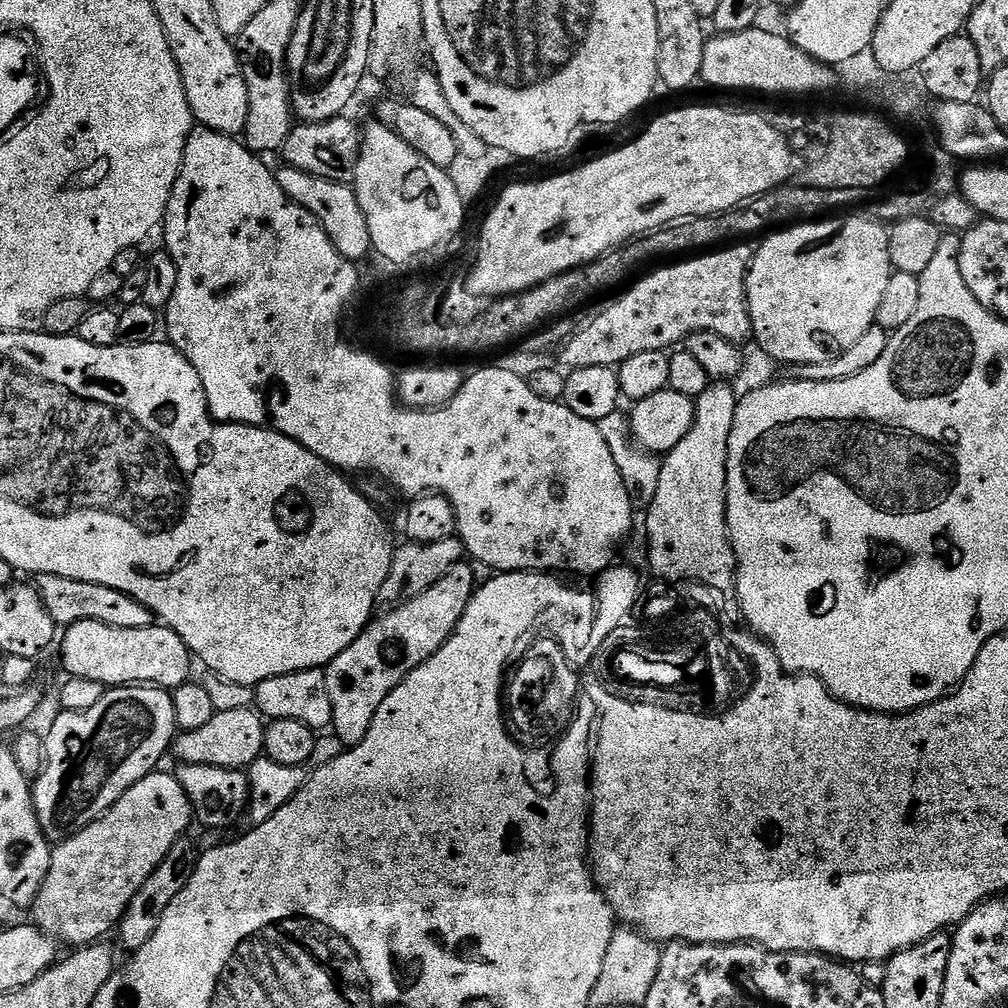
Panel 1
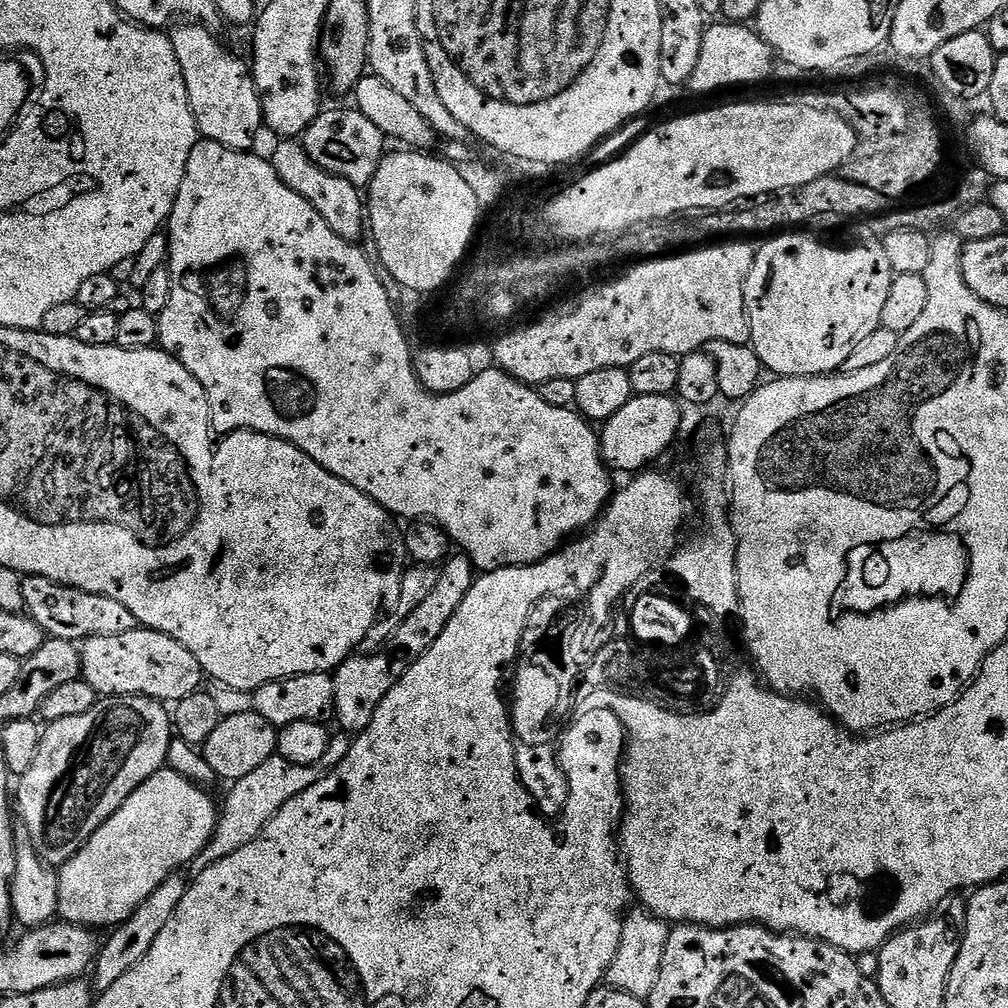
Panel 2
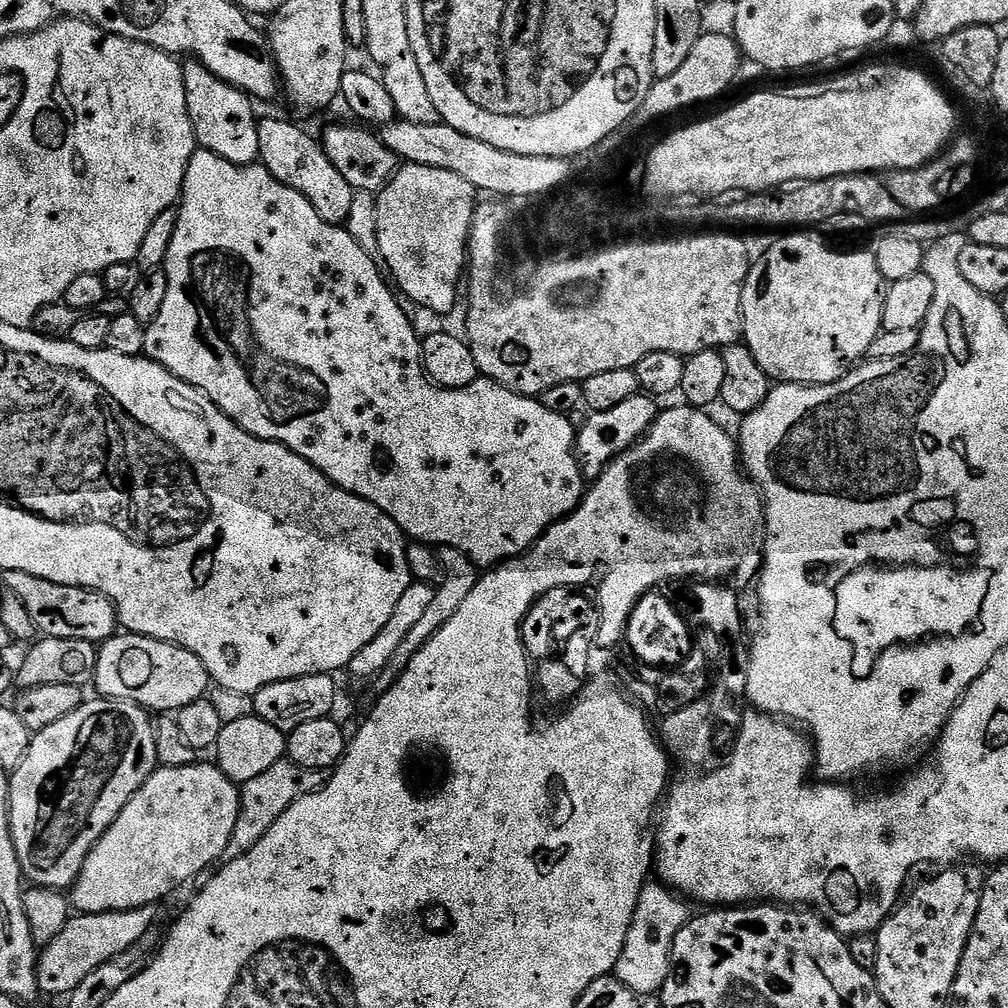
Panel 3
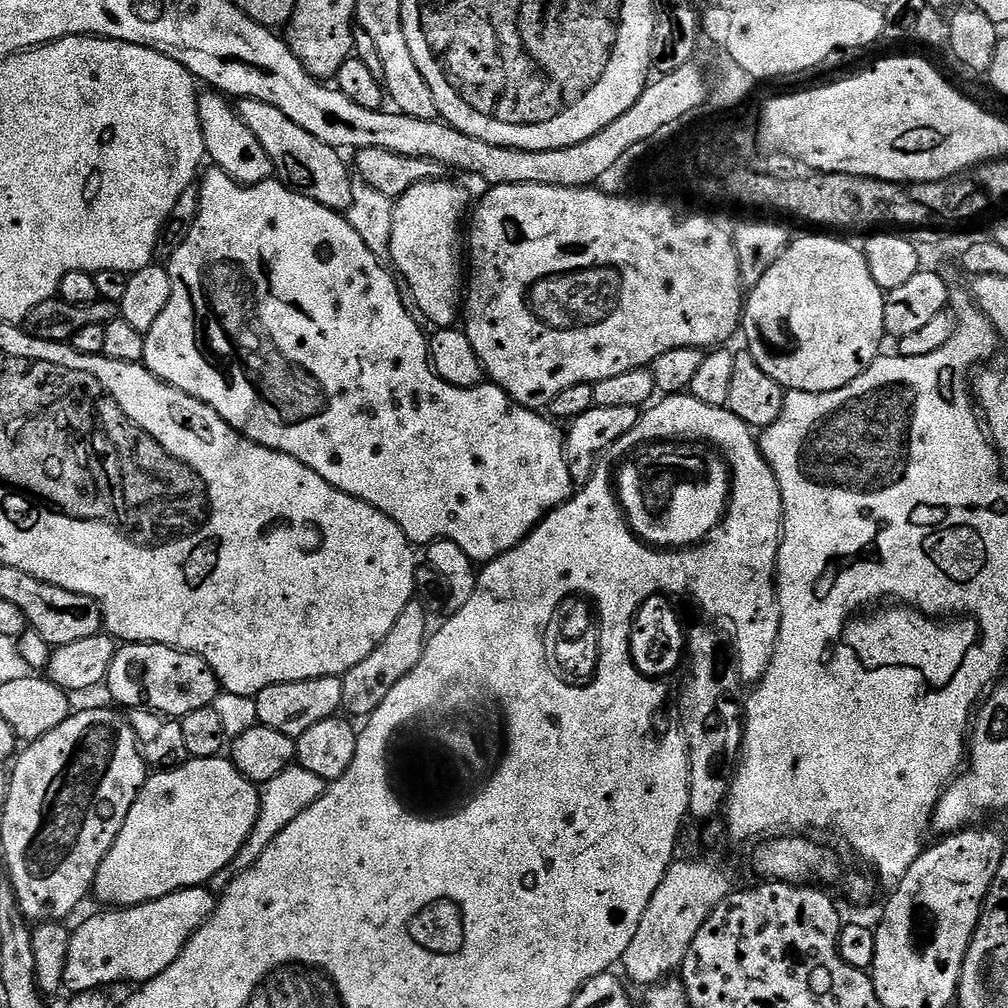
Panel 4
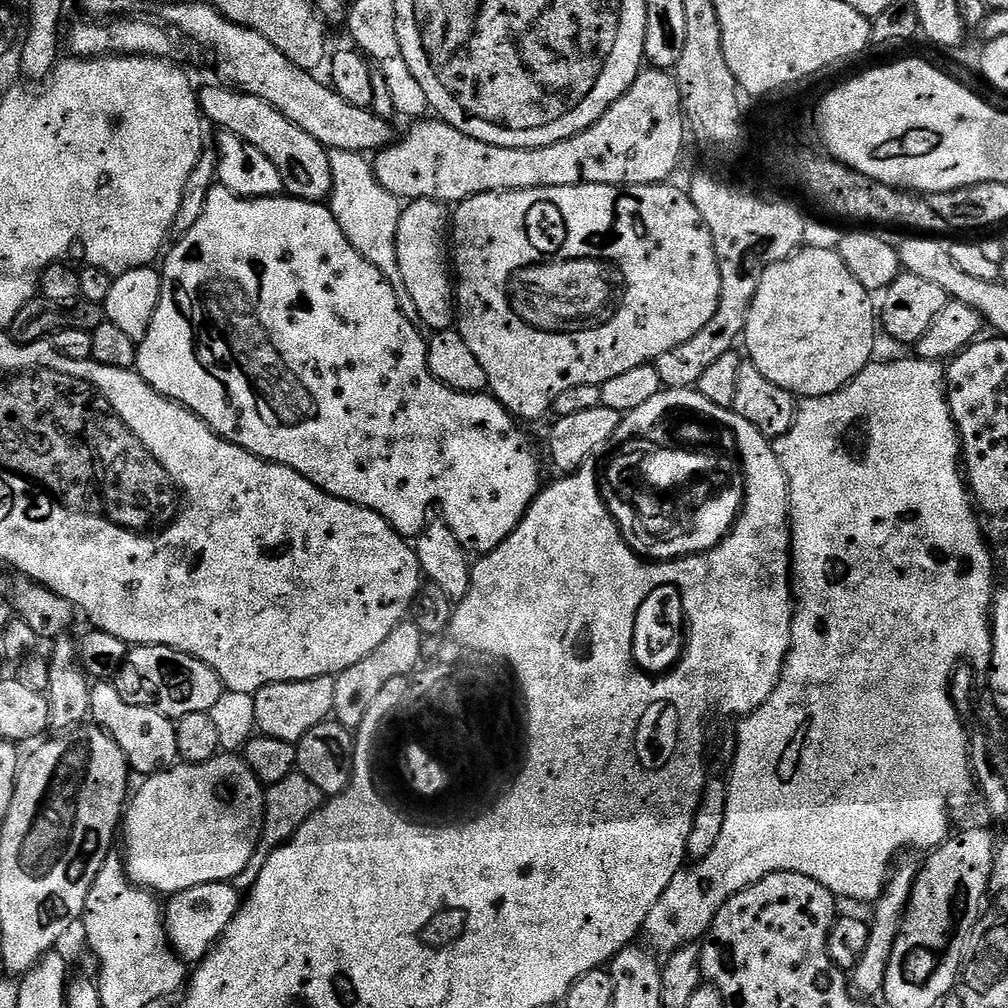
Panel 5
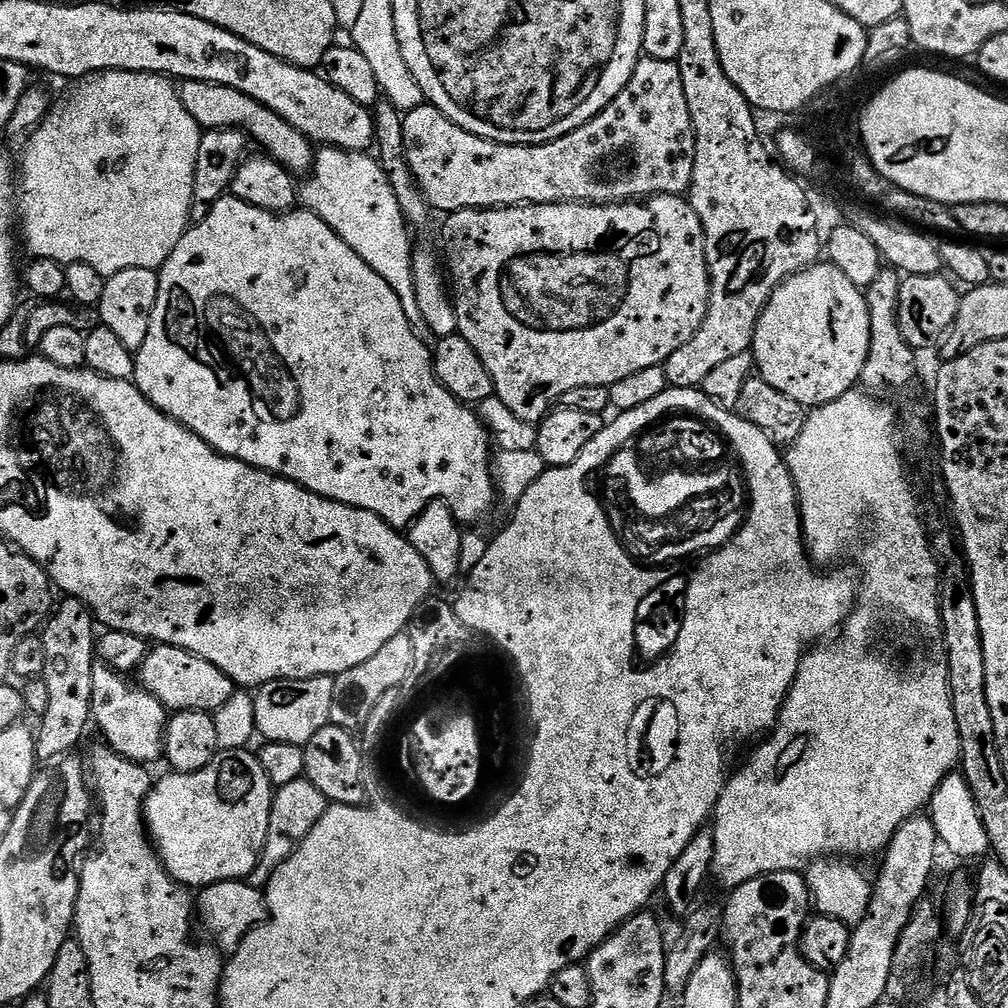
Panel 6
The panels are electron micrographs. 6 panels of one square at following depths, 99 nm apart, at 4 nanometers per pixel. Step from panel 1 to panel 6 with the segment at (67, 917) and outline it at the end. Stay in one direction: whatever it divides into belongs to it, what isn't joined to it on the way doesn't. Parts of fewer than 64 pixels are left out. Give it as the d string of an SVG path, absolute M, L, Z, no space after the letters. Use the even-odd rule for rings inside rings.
M241 750L239 752L224 752L217 755L216 759L209 762L206 767L198 772L185 773L175 770L169 771L169 776L164 776L155 781L152 790L145 801L145 819L148 835L154 841L161 860L163 860L166 870L174 879L184 885L189 890L203 890L217 884L218 882L226 882L227 880L242 880L251 877L252 871L260 864L260 859L264 853L266 846L266 838L270 830L270 816L272 814L272 800L274 797L274 789L270 778L266 776L266 770L262 770L262 762L259 755L252 750Z

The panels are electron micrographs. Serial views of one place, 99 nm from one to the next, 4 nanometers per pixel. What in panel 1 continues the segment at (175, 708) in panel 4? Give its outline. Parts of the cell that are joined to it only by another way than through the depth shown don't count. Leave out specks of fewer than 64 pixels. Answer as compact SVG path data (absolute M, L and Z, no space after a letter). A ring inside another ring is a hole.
M80 620L63 629L59 641L60 660L71 678L90 678L108 688L155 686L175 690L189 683L194 657L186 642L172 628L153 626L142 630L126 630L106 622Z

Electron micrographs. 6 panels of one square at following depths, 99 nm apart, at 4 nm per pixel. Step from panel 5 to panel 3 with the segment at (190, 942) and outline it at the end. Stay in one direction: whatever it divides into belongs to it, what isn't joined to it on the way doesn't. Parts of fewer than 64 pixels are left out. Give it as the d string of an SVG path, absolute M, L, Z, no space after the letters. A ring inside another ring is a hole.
M155 907L135 908L125 912L103 912L102 914L76 914L49 944L43 945L40 952L41 993L52 996L67 997L81 984L93 970L98 970L110 958L128 952L141 943L140 939L152 928L156 920Z

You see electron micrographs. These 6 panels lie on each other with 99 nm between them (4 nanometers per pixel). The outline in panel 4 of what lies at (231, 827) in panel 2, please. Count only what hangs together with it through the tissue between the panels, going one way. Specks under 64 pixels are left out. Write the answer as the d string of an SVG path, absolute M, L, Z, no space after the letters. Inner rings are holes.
M293 763L292 767L282 770L282 774L274 774L274 778L267 780L260 788L260 813L246 842L228 864L227 871L235 874L254 866L254 862L258 862L270 842L274 842L274 838L278 838L278 834L282 834L282 830L286 830L286 826L290 826L290 822L294 822L294 818L302 814L302 810L314 806L314 802L322 798L325 787L325 780L318 778L318 774L310 774L310 770L306 770L301 764Z

